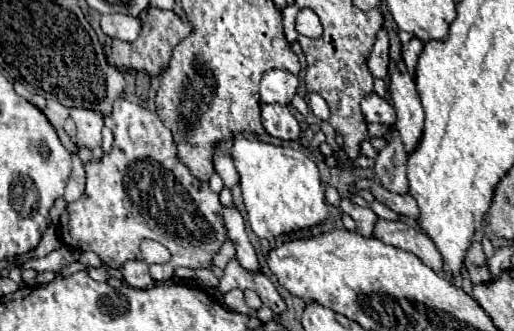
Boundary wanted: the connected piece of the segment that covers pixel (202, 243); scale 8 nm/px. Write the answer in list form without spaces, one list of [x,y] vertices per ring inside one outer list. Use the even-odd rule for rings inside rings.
[[[119,98],[113,104],[111,114],[105,116],[105,126],[111,128],[115,140],[111,152],[107,152],[101,160],[91,160],[85,166],[87,186],[79,200],[67,206],[69,222],[61,232],[61,240],[65,246],[85,252],[91,250],[99,254],[99,258],[111,266],[119,268],[127,260],[141,260],[141,240],[151,238],[161,242],[169,252],[171,260],[167,264],[149,264],[149,274],[155,282],[165,282],[173,276],[173,270],[179,266],[187,268],[209,268],[213,254],[225,242],[225,226],[221,218],[221,202],[219,194],[209,188],[209,182],[197,180],[191,170],[177,158],[177,146],[173,142],[171,130],[157,118],[155,112]]]

